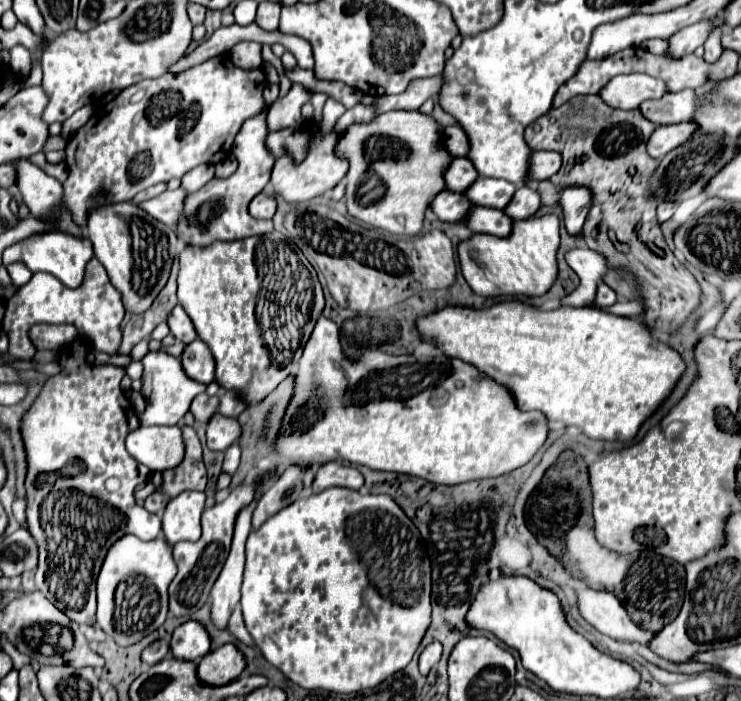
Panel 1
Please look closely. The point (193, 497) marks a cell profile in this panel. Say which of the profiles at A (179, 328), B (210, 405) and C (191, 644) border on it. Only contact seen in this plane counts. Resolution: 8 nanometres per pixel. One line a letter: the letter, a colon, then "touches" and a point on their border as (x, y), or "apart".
A: apart
B: apart
C: apart

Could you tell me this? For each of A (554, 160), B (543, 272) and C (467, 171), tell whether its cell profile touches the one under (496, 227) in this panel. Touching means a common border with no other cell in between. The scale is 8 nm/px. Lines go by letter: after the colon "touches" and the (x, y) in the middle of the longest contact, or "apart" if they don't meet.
A: apart
B: touches (496, 235)
C: apart

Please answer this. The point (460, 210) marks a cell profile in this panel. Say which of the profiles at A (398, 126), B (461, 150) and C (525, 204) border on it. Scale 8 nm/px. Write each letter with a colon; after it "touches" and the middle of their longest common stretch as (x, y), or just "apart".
A: touches (436, 195)
B: apart
C: apart

